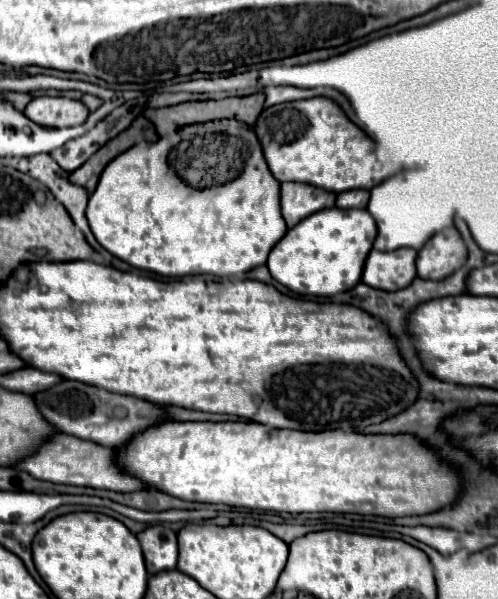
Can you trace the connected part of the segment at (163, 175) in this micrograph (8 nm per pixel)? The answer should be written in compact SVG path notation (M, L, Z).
M248 132L252 140L252 156L240 172L240 180L232 184L220 184L220 188L208 188L208 192L196 192L188 184L180 184L168 168L168 148L172 148L172 134L160 138L154 144L140 142L130 150L116 156L102 172L100 182L90 196L86 218L92 234L110 254L128 262L134 268L150 270L162 276L186 276L186 274L214 274L232 276L248 272L266 264L272 246L286 234L286 222L280 212L280 182L272 176L258 136Z

